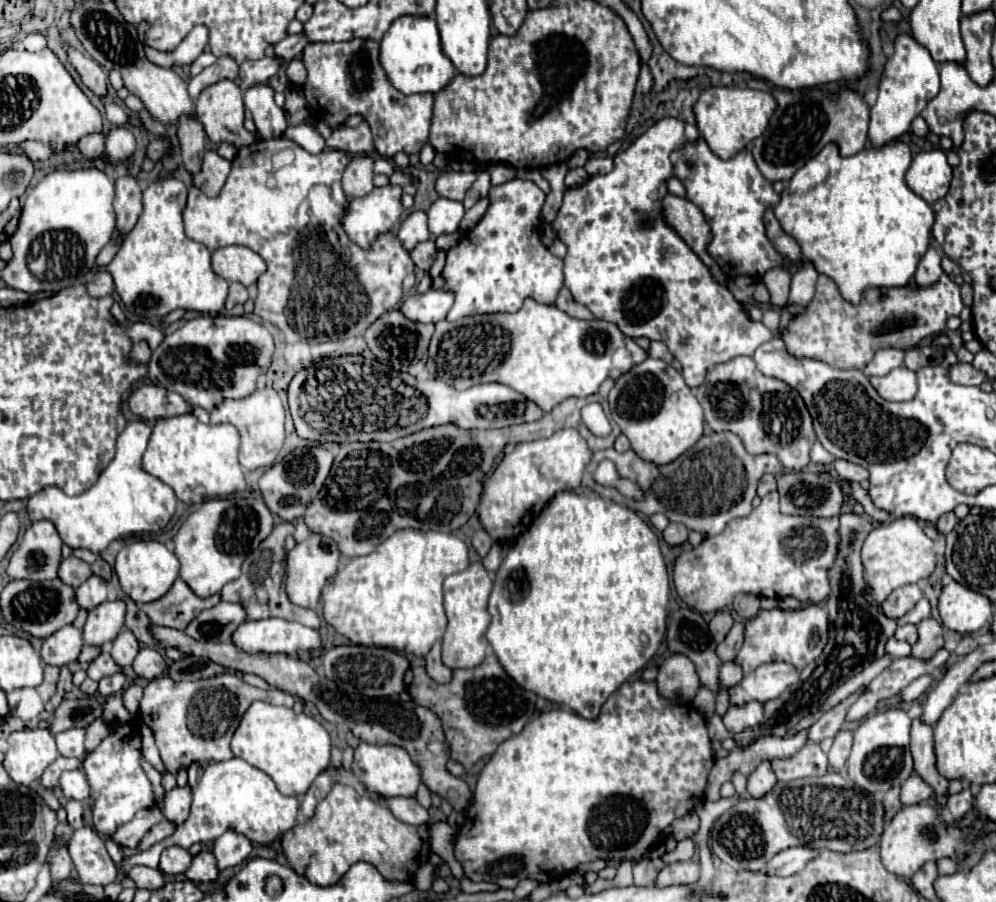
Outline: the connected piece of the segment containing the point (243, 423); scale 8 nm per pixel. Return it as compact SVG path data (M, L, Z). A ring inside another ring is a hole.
M257 386L253 394L239 400L223 400L211 410L211 424L229 422L237 426L241 434L241 448L239 448L239 464L245 470L257 470L271 466L283 446L285 440L285 408L281 404L279 394L269 386Z

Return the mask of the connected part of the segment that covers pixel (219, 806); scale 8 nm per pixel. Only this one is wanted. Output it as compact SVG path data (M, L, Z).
M241 758L211 762L197 782L195 798L193 798L191 814L189 814L187 822L183 822L183 826L177 826L173 836L165 838L163 842L157 842L149 850L125 856L121 862L117 862L117 870L127 872L135 864L157 868L159 856L165 848L169 848L169 846L189 848L195 842L201 842L201 844L213 842L225 830L235 830L239 834L245 834L251 842L257 842L257 844L269 844L277 836L285 834L289 828L295 826L297 814L299 814L297 796L283 796L277 790L275 782L259 768L247 764Z

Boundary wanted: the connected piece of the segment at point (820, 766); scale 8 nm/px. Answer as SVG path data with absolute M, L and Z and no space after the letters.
M807 742L801 746L799 754L791 758L775 758L773 772L779 780L795 780L795 778L807 778L807 776L823 776L829 770L827 754L819 748L819 744Z

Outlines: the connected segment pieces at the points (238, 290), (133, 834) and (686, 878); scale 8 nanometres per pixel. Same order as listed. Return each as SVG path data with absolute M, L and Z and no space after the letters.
M229 284L229 296L227 296L227 304L225 310L229 312L235 304L245 304L247 302L247 288L243 284Z
M153 804L147 810L139 810L139 814L135 814L135 818L123 826L119 826L119 830L115 830L115 834L111 836L121 848L135 848L139 846L141 838L147 834L147 830L151 830L151 826L155 826L157 822L161 822L163 810Z
M693 860L667 864L659 874L655 884L657 886L671 886L671 884L695 884L699 880L699 864Z

